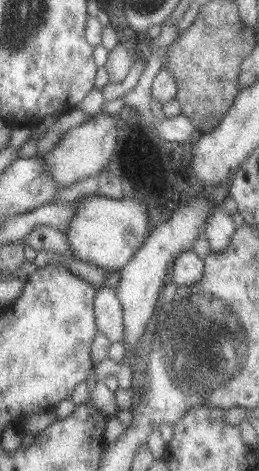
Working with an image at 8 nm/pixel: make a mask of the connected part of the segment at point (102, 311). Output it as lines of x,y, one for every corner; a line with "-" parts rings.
101,285
96,290
92,302
96,333
102,334
110,343
122,344
122,311
115,290

